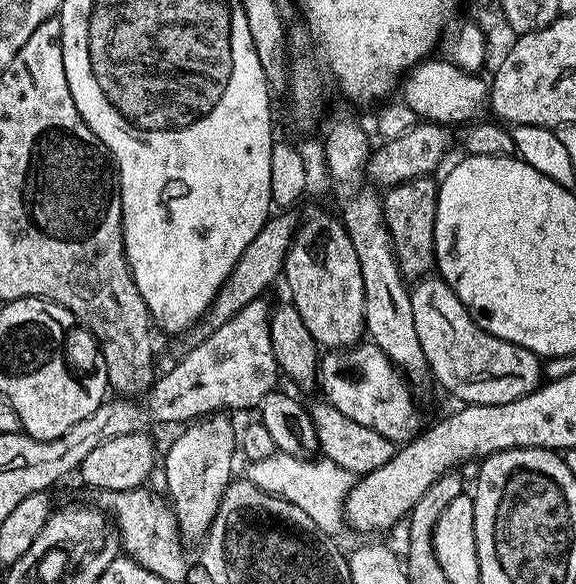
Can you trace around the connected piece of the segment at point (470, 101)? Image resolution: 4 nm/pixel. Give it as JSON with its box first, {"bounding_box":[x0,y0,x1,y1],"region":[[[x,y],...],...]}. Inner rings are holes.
{"bounding_box":[400,58,489,126],"region":[[[427,58],[409,70],[400,85],[401,101],[415,112],[423,121],[437,125],[455,126],[454,124],[469,123],[477,119],[488,104],[489,83],[471,71],[463,70],[452,61]]]}

